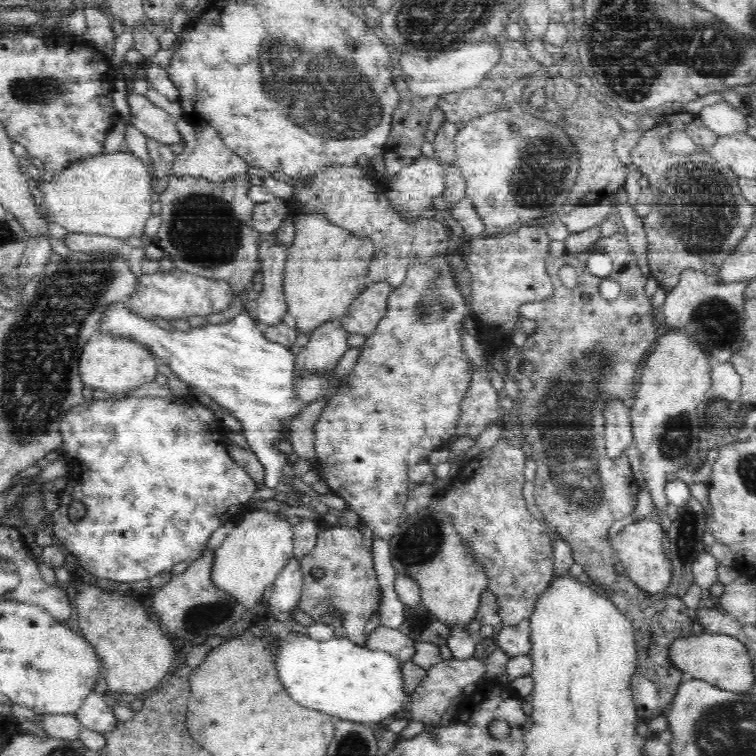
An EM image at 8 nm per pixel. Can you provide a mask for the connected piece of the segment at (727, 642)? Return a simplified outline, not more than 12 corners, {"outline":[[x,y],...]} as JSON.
{"outline":[[727,634],[677,638],[671,663],[732,692],[755,684],[744,644]]}

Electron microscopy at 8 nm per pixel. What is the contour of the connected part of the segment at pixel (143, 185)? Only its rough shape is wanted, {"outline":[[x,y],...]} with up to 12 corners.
{"outline":[[119,149],[38,181],[69,232],[142,237],[148,167]]}

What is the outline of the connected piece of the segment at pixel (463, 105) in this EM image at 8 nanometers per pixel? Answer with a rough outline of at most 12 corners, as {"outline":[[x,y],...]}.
{"outline":[[494,38],[500,62],[482,82],[439,97],[452,124],[496,112],[504,91],[536,68],[523,42]]}

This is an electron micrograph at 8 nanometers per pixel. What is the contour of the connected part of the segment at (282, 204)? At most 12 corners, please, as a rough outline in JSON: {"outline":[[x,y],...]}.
{"outline":[[283,198],[257,203],[254,230],[269,236],[289,219]]}

